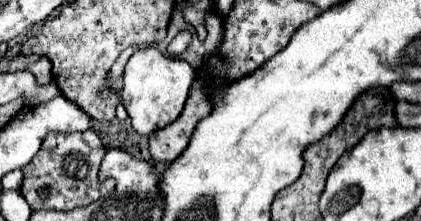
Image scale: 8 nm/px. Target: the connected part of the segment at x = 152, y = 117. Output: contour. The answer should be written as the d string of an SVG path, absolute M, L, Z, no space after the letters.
M153 46L137 50L125 66L123 90L121 90L121 104L125 106L131 118L133 130L139 134L151 134L171 124L183 112L193 80L195 80L195 70L185 60L165 58Z

